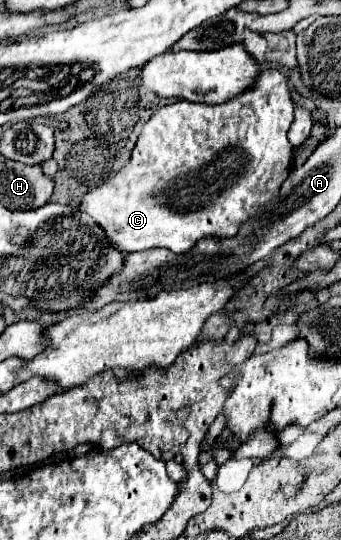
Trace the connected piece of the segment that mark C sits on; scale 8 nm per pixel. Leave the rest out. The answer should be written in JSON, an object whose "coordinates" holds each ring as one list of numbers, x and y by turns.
{"coordinates":[[263,70,251,88,223,104,207,106,177,100,161,106,143,126,127,166,111,180,87,192,81,210,87,212,105,230,111,244,123,252,149,248,187,252,207,236,231,238,259,208,279,194,283,180,289,176,293,146,287,140,287,132,293,120,295,102,287,78,279,70]]}

